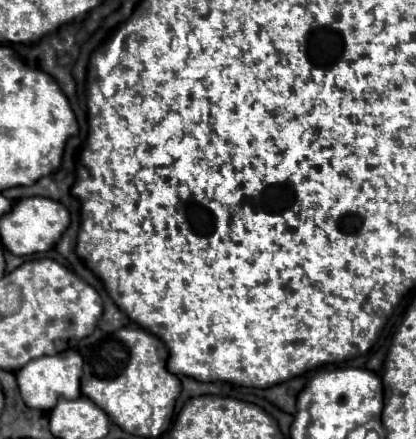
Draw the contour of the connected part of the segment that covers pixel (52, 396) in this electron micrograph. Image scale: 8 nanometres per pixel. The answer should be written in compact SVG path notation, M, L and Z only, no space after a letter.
M66 350L56 356L34 358L20 372L16 372L16 380L20 386L20 396L26 406L50 412L52 406L56 406L56 402L60 398L78 398L80 396L80 374L82 374L80 354L76 350Z

